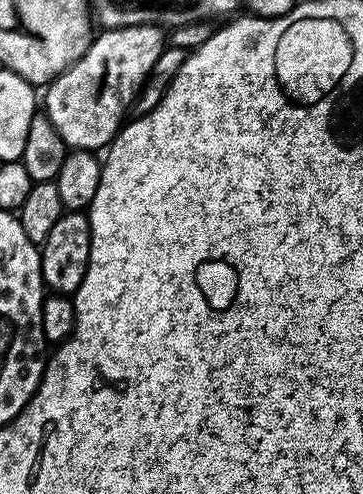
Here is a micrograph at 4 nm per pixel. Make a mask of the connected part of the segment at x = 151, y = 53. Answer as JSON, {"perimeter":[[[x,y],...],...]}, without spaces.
{"perimeter":[[[153,23],[131,27],[112,27],[101,33],[103,35],[95,34],[89,49],[45,88],[44,113],[52,121],[56,133],[60,133],[60,137],[66,142],[67,148],[75,151],[98,153],[109,148],[114,136],[123,126],[134,98],[138,96],[138,90],[144,85],[148,73],[154,70],[160,53],[168,43],[167,32],[161,27],[155,27]]]}

